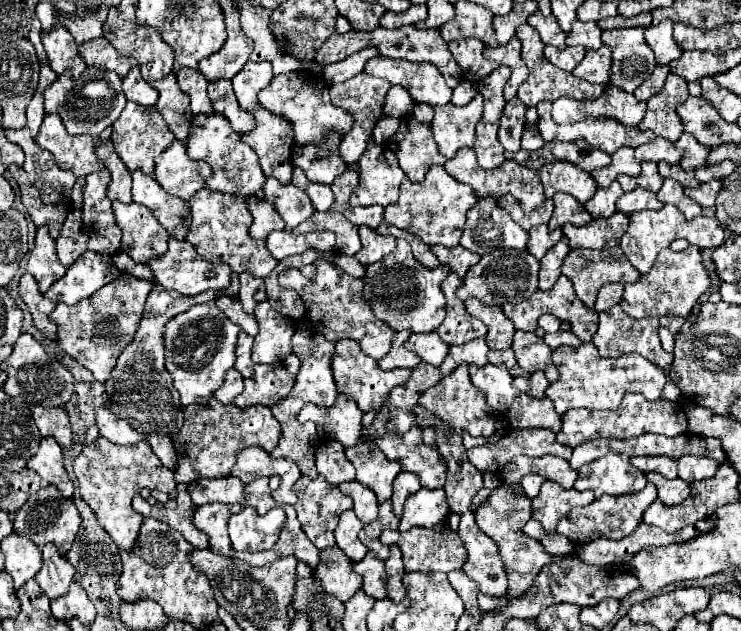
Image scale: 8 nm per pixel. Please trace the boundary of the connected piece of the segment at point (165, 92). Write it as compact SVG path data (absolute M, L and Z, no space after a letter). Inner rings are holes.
M170 73L168 77L164 77L160 81L152 81L150 85L160 93L156 111L164 117L164 121L168 123L174 137L180 141L186 141L192 111L190 111L188 95L184 91L180 91L180 87L176 83L176 75Z

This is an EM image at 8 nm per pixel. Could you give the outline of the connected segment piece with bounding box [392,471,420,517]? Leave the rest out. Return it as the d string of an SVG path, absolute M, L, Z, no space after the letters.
M402 471L396 481L394 481L394 495L392 495L392 503L394 503L394 515L402 517L402 509L404 509L404 501L408 499L408 495L416 493L420 489L420 481L414 473L406 473Z

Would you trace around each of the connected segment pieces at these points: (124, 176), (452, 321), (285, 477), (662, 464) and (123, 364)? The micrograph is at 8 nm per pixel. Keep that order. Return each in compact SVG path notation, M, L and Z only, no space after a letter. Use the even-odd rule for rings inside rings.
M108 141L106 145L96 149L98 159L104 163L104 167L112 173L112 181L108 187L108 197L110 201L120 201L120 203L132 203L132 177L128 173L128 167L124 165L124 161L120 161L120 157L114 151L112 141Z
M450 273L442 281L442 293L446 297L446 317L444 323L436 329L436 333L448 345L462 345L466 341L486 335L486 325L480 319L468 315L464 309L464 301L456 297L458 285L460 279L454 273Z
M248 447L240 451L240 457L236 459L236 465L232 467L232 475L238 477L244 485L258 477L270 477L278 475L282 479L280 489L274 493L274 499L278 503L296 503L296 497L292 495L294 483L300 477L300 469L296 467L294 461L288 459L272 459L264 449L260 447Z
M630 457L630 461L642 473L656 471L656 473L664 475L666 479L676 479L678 477L676 461L670 459L670 457Z
M126 253L112 255L112 261L120 271L134 275L136 279L152 281L154 287L152 287L152 293L148 293L148 299L144 305L144 317L140 321L136 337L132 339L132 345L124 347L124 353L120 353L116 367L112 369L108 381L104 383L106 393L110 397L110 411L116 417L128 421L134 429L140 429L140 433L164 433L172 437L180 431L184 417L182 417L180 395L172 385L172 375L164 367L164 325L170 319L174 319L178 313L184 313L188 311L188 307L200 303L202 299L184 297L180 293L160 289L160 285L154 283L150 265L134 263L132 257L128 257Z

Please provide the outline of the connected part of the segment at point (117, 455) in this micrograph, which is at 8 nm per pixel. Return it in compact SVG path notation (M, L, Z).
M98 437L74 459L74 473L80 483L80 497L90 505L98 523L110 533L120 549L134 547L142 525L142 515L132 509L132 497L140 495L142 489L152 489L152 479L170 479L170 491L176 489L174 471L160 465L160 459L152 453L152 447L146 441L138 441L134 445L114 445L108 439Z

